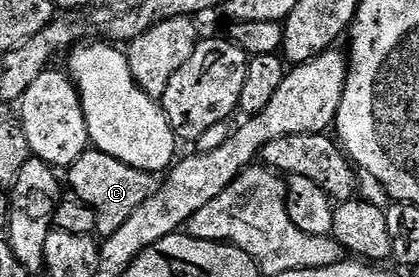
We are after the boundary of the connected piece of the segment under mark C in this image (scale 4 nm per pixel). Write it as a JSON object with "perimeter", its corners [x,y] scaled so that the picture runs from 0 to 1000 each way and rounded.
{"perimeter":[[[227,531],[203,538],[177,592],[160,599],[158,625],[172,664],[169,693],[224,762],[229,841],[241,859],[272,848],[272,834],[282,834],[282,819],[291,819],[291,805],[301,805],[301,791],[310,791],[310,776],[320,776],[320,762],[329,762],[329,747],[339,747],[339,733],[348,733],[348,718],[358,718],[377,679],[365,628],[310,603],[272,574],[272,560],[253,560]]]}

